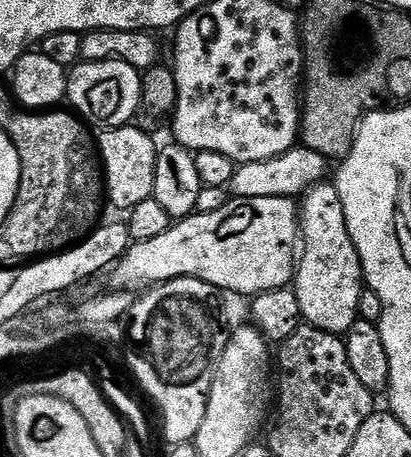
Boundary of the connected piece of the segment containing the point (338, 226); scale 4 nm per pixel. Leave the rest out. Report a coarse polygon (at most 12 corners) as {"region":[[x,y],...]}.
{"region":[[333,183],[300,204],[292,281],[303,321],[360,319],[360,254]]}

